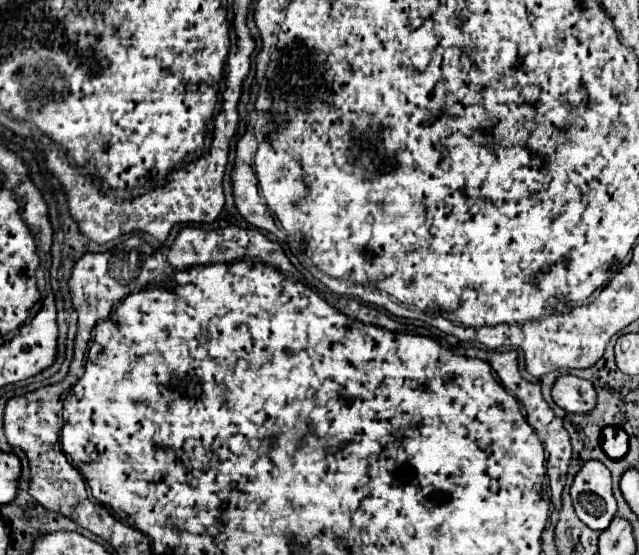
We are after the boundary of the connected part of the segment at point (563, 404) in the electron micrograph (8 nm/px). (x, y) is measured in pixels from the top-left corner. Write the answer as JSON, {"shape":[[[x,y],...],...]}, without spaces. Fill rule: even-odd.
{"shape":[[[571,374],[561,376],[555,382],[551,394],[553,394],[553,400],[559,408],[573,412],[573,414],[589,414],[597,402],[597,394],[595,394],[593,384],[589,380],[575,378]]]}

